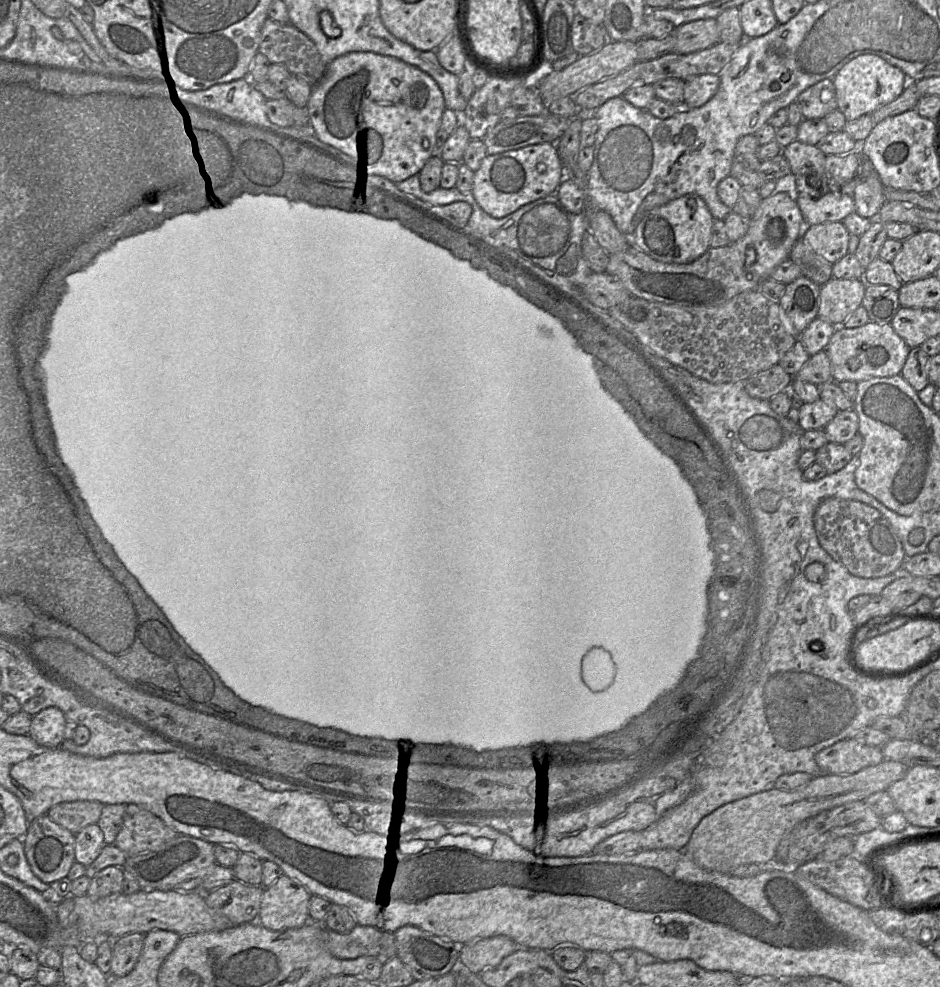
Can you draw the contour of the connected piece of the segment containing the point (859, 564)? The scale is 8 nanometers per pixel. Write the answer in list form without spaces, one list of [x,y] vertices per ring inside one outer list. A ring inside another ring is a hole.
[[[827,498],[817,507],[814,527],[821,547],[854,576],[879,578],[900,571],[906,555],[891,524],[875,508],[855,500]]]

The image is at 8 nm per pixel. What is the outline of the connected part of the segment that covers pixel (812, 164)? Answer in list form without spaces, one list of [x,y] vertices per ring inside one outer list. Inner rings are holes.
[[[795,140],[783,148],[781,154],[790,165],[791,177],[807,172],[825,174],[826,155],[817,145],[809,145]]]

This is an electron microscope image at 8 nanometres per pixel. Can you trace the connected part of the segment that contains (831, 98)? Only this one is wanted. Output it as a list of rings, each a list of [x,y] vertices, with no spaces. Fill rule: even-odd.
[[[824,79],[804,90],[796,99],[803,119],[822,119],[836,110],[836,88],[833,79]]]

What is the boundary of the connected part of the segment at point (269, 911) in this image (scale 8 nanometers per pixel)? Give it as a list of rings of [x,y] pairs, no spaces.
[[[282,874],[271,886],[264,888],[258,923],[269,930],[288,930],[305,925],[310,921],[311,895],[298,881]]]

